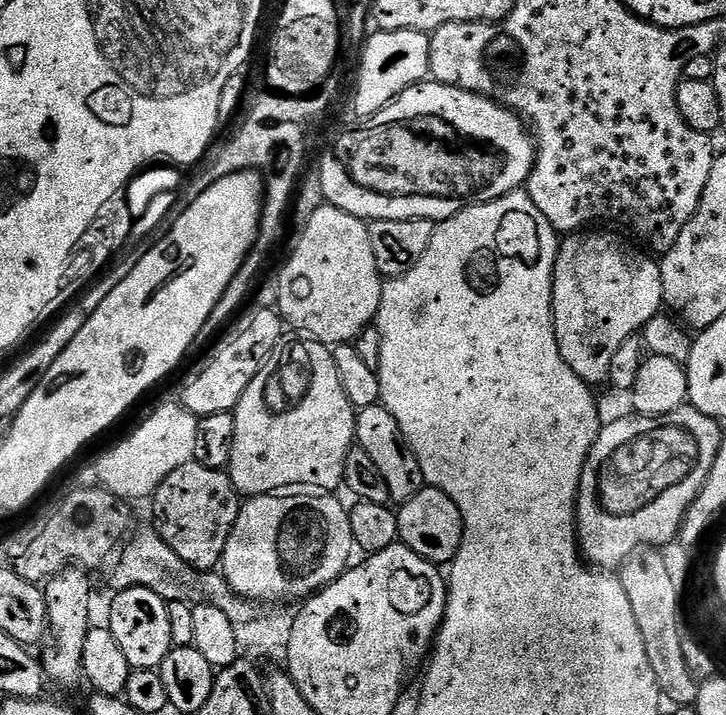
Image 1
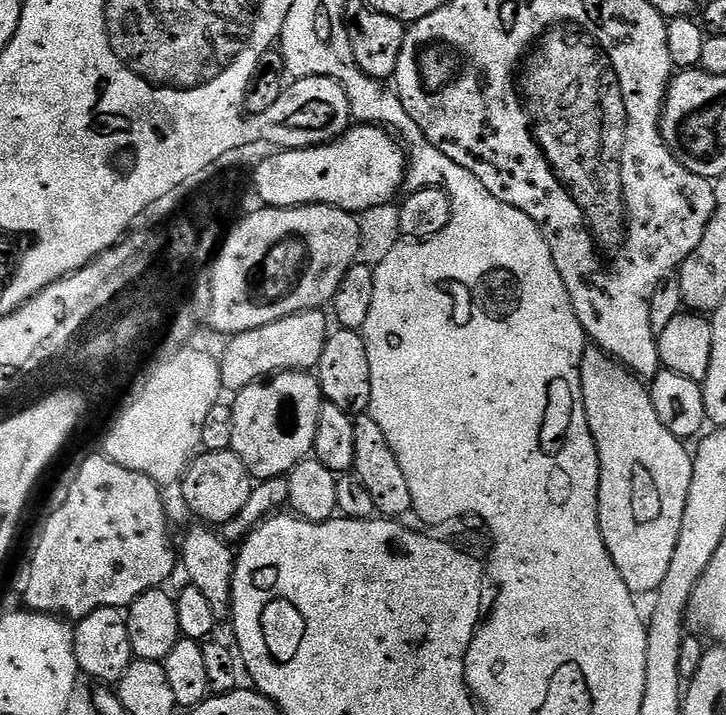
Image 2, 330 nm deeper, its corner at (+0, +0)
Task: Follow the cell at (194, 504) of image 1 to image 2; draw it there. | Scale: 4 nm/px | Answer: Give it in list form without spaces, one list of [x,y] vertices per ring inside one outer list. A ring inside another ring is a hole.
[[[231,450],[227,452],[205,452],[193,456],[188,464],[188,469],[179,481],[178,489],[184,495],[184,504],[197,516],[197,521],[208,526],[221,526],[234,519],[246,501],[254,487],[254,481],[242,466],[242,458]]]

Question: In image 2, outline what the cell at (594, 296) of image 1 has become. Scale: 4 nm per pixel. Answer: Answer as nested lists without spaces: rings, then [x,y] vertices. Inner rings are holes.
[[[585,347],[580,363],[580,385],[586,422],[598,450],[598,526],[633,594],[655,593],[670,570],[674,546],[682,530],[682,514],[690,494],[693,453],[658,418],[651,391],[636,373],[607,356],[601,348]]]

